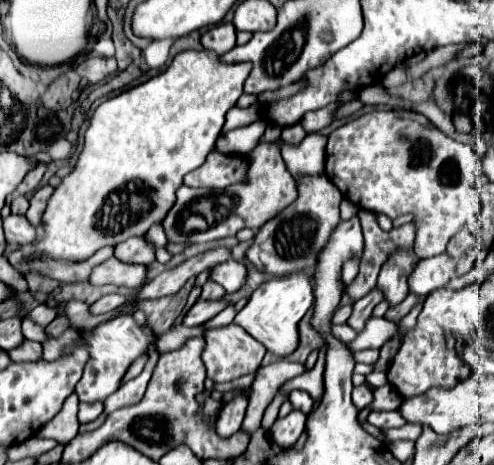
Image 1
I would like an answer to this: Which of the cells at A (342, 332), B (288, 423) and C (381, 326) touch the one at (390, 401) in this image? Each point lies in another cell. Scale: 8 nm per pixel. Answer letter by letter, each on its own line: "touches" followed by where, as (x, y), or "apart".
A: apart
B: apart
C: apart

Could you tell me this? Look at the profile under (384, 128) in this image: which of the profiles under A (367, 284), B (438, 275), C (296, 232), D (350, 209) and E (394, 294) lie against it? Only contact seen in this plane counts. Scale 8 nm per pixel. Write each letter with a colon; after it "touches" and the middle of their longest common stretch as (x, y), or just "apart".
A: touches (414, 235)
B: touches (431, 257)
C: touches (334, 184)
D: touches (352, 202)
E: touches (415, 253)

